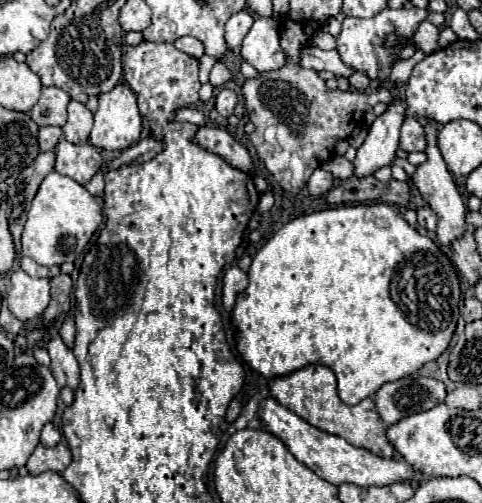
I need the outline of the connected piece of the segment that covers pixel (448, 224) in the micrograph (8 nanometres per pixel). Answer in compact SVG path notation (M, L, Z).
M426 122L424 128L426 128L426 134L428 134L428 150L426 150L428 162L418 166L412 180L418 186L418 190L422 192L422 196L426 198L426 202L432 206L432 210L438 214L438 228L436 228L438 242L442 246L450 246L452 240L460 238L466 232L466 204L464 204L464 200L462 200L454 180L452 180L452 174L448 172L448 168L446 168L446 164L442 160L442 154L440 154L438 146L436 146L436 128L434 128L434 124Z

